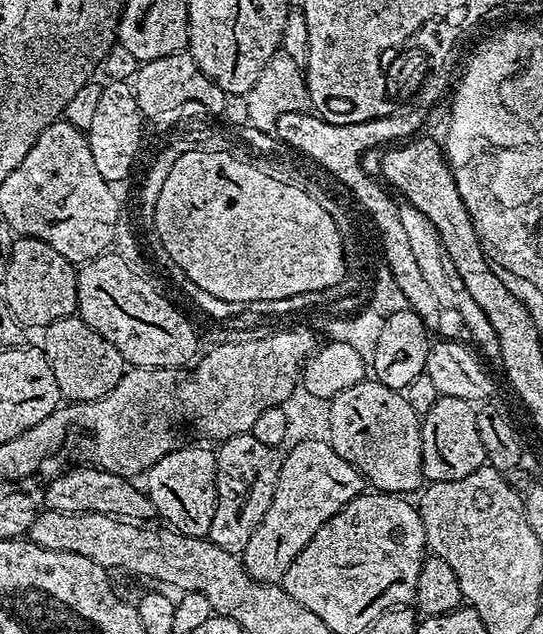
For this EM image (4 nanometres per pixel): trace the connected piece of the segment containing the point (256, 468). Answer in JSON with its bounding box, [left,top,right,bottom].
[210,434,283,555]

